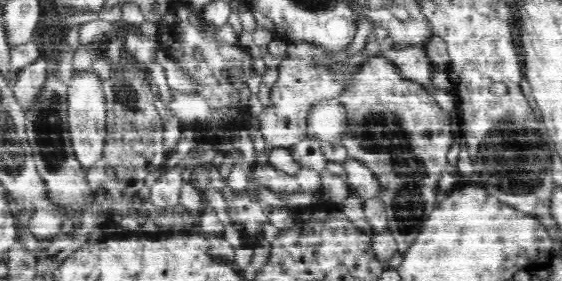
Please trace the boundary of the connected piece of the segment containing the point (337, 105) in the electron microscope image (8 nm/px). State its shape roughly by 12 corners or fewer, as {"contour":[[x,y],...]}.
{"contour":[[338,97],[313,104],[309,138],[339,144],[347,109]]}

